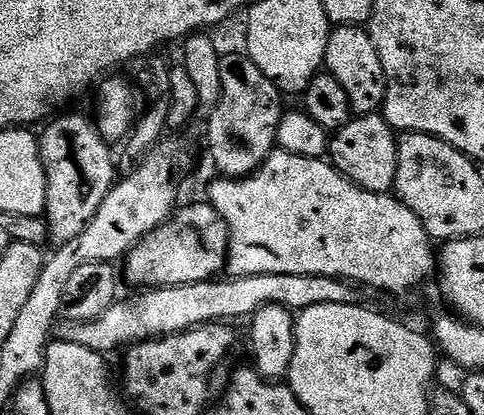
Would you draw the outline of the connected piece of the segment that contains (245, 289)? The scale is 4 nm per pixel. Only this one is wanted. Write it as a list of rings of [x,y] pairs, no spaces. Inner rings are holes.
[[[257,274],[247,278],[227,277],[223,280],[211,280],[200,284],[184,284],[183,286],[164,286],[161,288],[150,288],[139,298],[131,302],[115,301],[113,306],[91,322],[80,322],[77,324],[63,325],[61,337],[68,342],[84,344],[84,348],[92,348],[97,354],[109,355],[109,350],[121,351],[139,342],[147,342],[156,338],[165,338],[167,334],[181,334],[183,330],[192,330],[196,326],[205,326],[211,322],[225,323],[226,318],[249,319],[258,310],[266,305],[282,305],[293,312],[301,312],[319,306],[320,304],[344,304],[345,306],[355,305],[355,287],[351,283],[344,282],[340,278],[329,278],[328,276],[296,276],[295,274]]]

